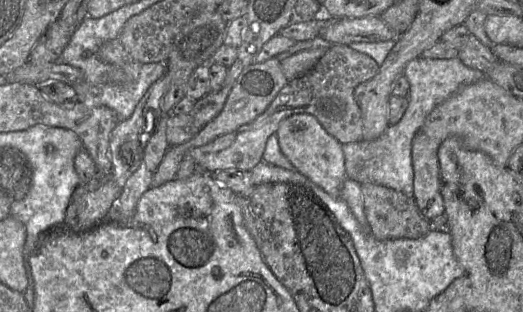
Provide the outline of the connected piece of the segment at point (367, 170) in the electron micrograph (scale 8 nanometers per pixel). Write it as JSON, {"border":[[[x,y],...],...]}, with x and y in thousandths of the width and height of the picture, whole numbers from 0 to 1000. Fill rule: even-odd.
{"border":[[[801,179],[778,202],[771,240],[782,263],[780,346],[769,381],[711,452],[654,462],[658,532],[665,574],[686,590],[713,587],[769,615],[790,631],[792,545],[788,526],[788,452],[826,353],[874,298],[885,279],[910,266],[929,237],[893,215],[878,186],[818,189]]]}

